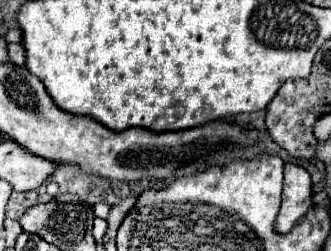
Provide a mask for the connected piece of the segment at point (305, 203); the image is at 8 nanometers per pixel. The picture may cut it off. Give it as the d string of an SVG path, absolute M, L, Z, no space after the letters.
M286 163L282 209L276 219L276 231L290 233L312 209L312 179L300 165Z

